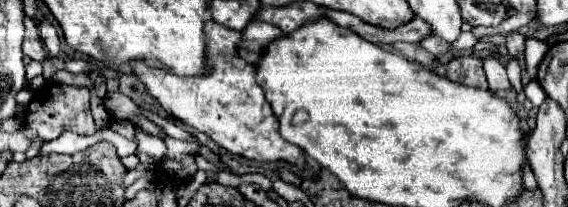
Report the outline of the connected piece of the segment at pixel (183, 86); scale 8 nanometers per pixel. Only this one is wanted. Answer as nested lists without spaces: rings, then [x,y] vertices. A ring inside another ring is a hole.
[[[214,20],[204,22],[204,36],[206,36],[206,70],[204,74],[182,78],[174,76],[168,70],[162,68],[150,68],[146,62],[130,62],[132,74],[142,80],[142,84],[148,88],[148,92],[160,102],[160,106],[180,122],[196,128],[198,132],[208,134],[216,144],[226,148],[232,154],[240,154],[244,158],[252,160],[288,160],[298,166],[304,164],[302,150],[286,142],[278,134],[278,120],[266,102],[262,100],[264,92],[254,82],[254,62],[258,60],[258,54],[262,46],[266,46],[270,40],[278,38],[282,30],[278,26],[272,26],[268,22],[250,20],[246,28],[242,30],[242,42],[240,32],[218,26]],[[236,44],[238,44],[238,56],[236,58]],[[232,58],[232,62],[230,62]]]

